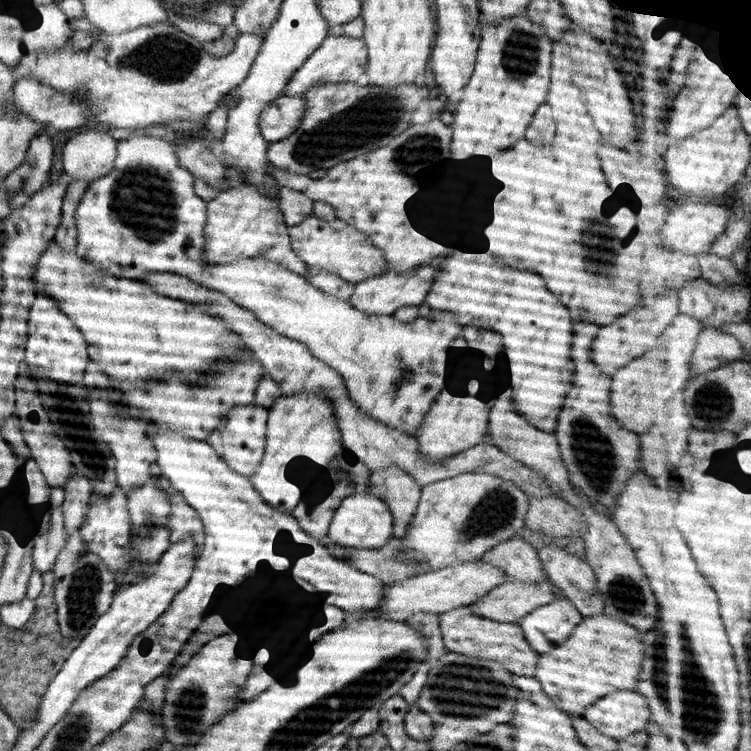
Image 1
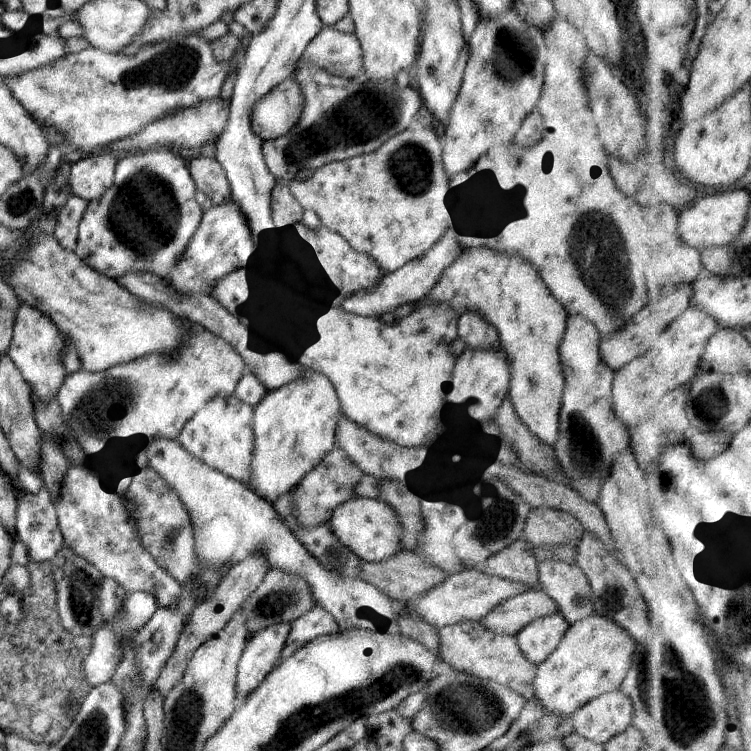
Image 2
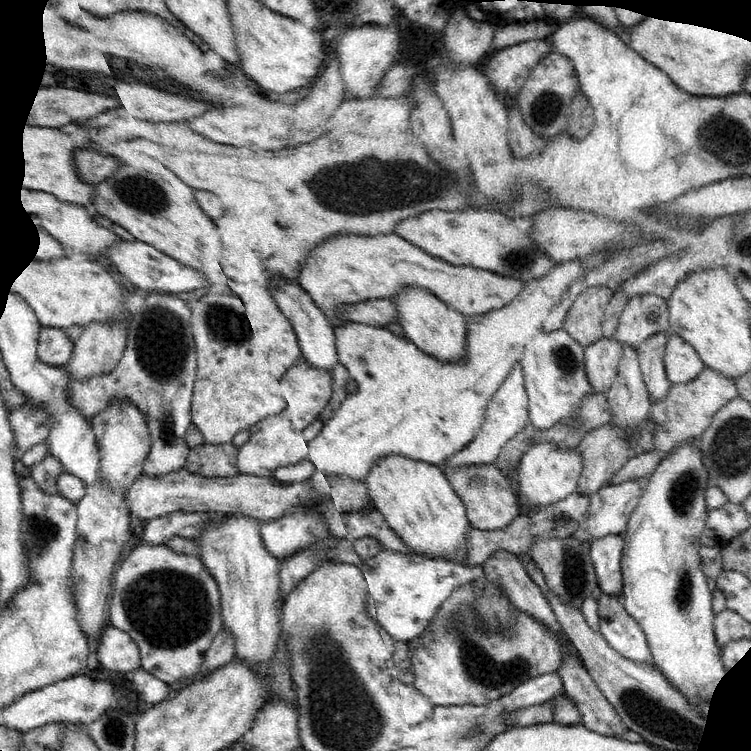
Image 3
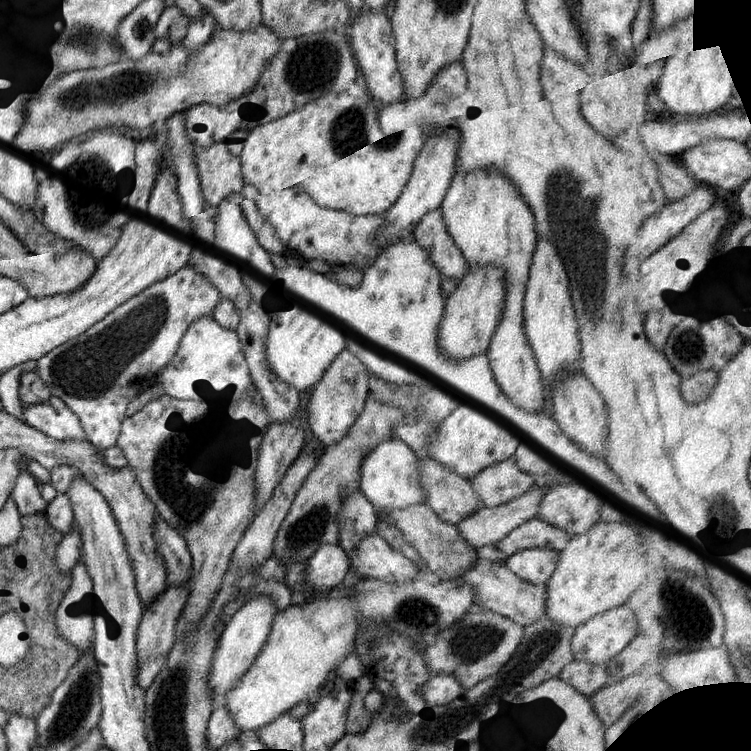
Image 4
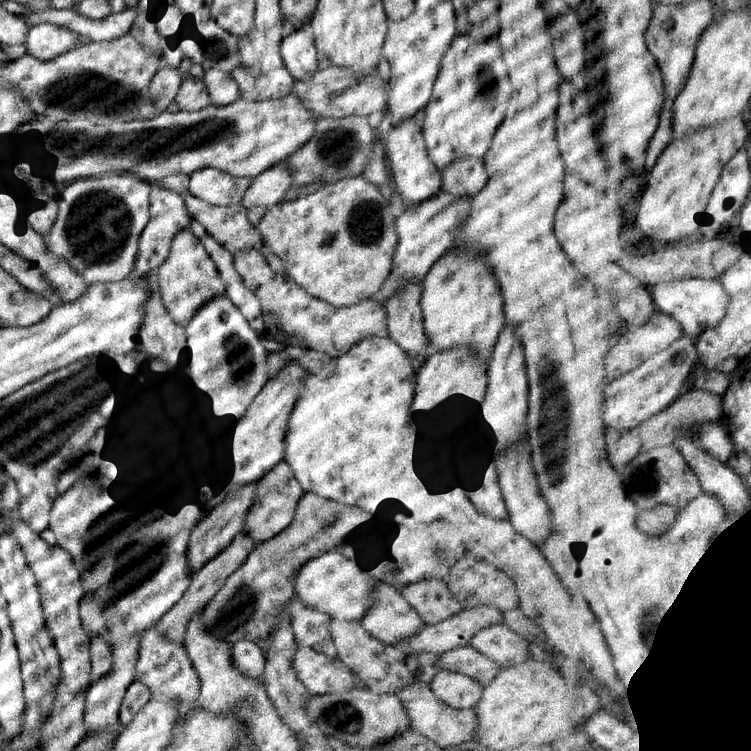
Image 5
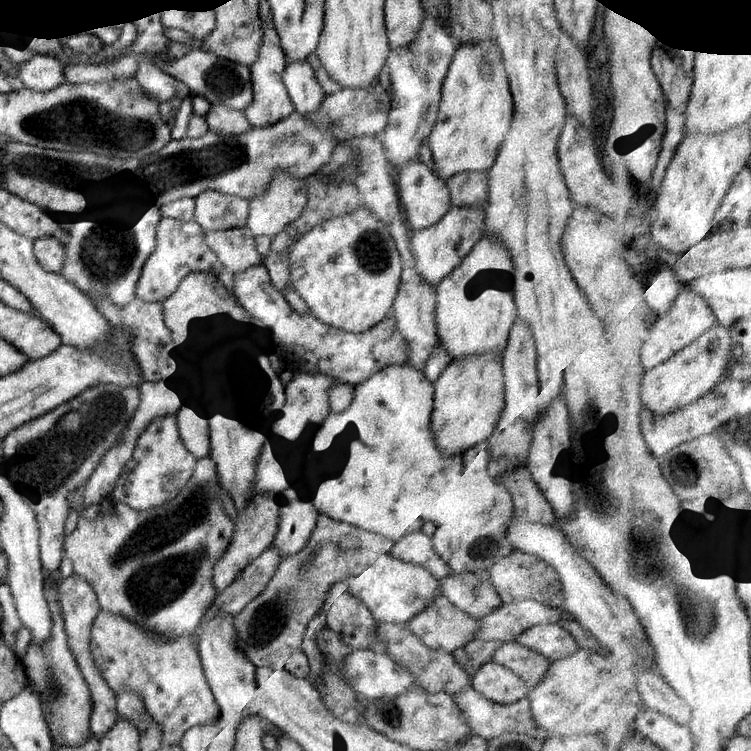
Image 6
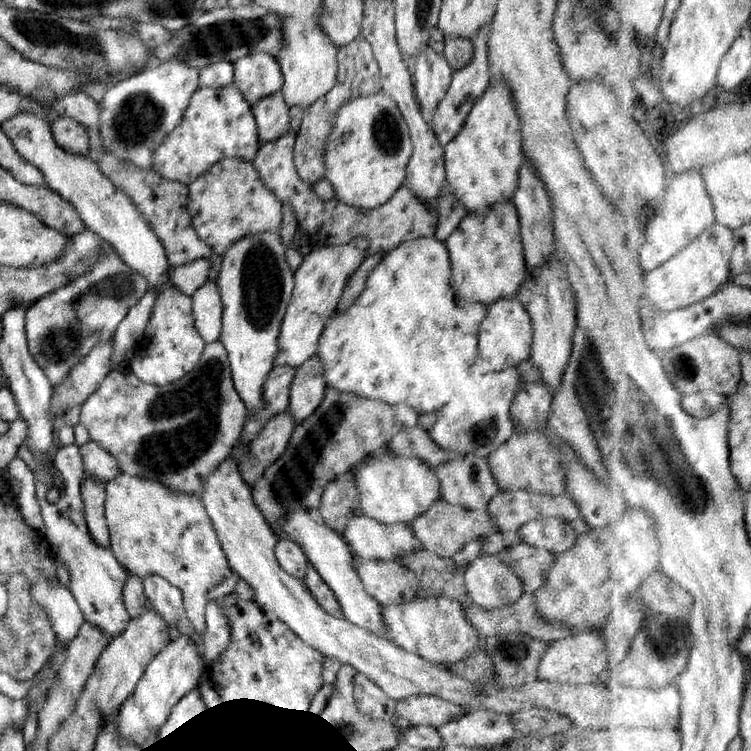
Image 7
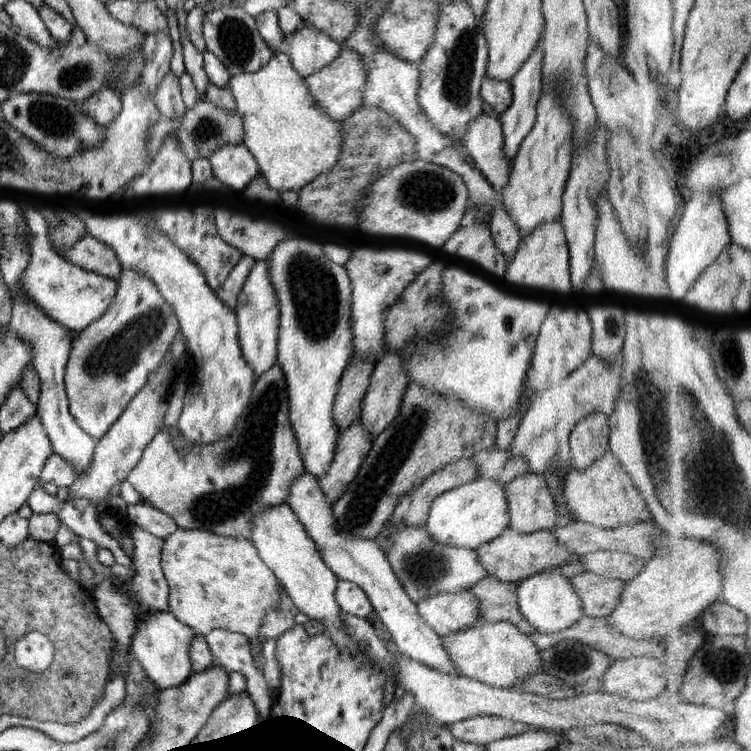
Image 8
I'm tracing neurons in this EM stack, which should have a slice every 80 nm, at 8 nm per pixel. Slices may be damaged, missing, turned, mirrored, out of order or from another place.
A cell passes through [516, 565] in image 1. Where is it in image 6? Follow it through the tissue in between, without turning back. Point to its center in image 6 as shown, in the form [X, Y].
[474, 592]

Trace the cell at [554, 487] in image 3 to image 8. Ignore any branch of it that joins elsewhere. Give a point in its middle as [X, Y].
[472, 516]

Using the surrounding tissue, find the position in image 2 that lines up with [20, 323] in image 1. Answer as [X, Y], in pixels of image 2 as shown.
[12, 322]

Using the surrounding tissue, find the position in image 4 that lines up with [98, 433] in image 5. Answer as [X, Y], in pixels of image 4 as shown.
[155, 360]

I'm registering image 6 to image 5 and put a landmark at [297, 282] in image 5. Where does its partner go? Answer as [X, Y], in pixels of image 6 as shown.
[307, 307]

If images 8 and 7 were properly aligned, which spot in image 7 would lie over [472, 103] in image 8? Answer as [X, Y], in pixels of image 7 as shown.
[428, 47]

